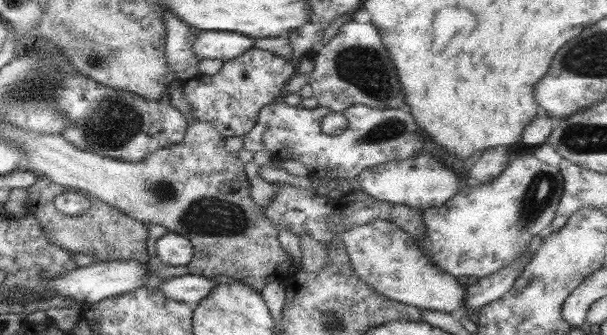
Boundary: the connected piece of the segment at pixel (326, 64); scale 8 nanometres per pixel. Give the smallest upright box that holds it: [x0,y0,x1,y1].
[307,20,405,112]

